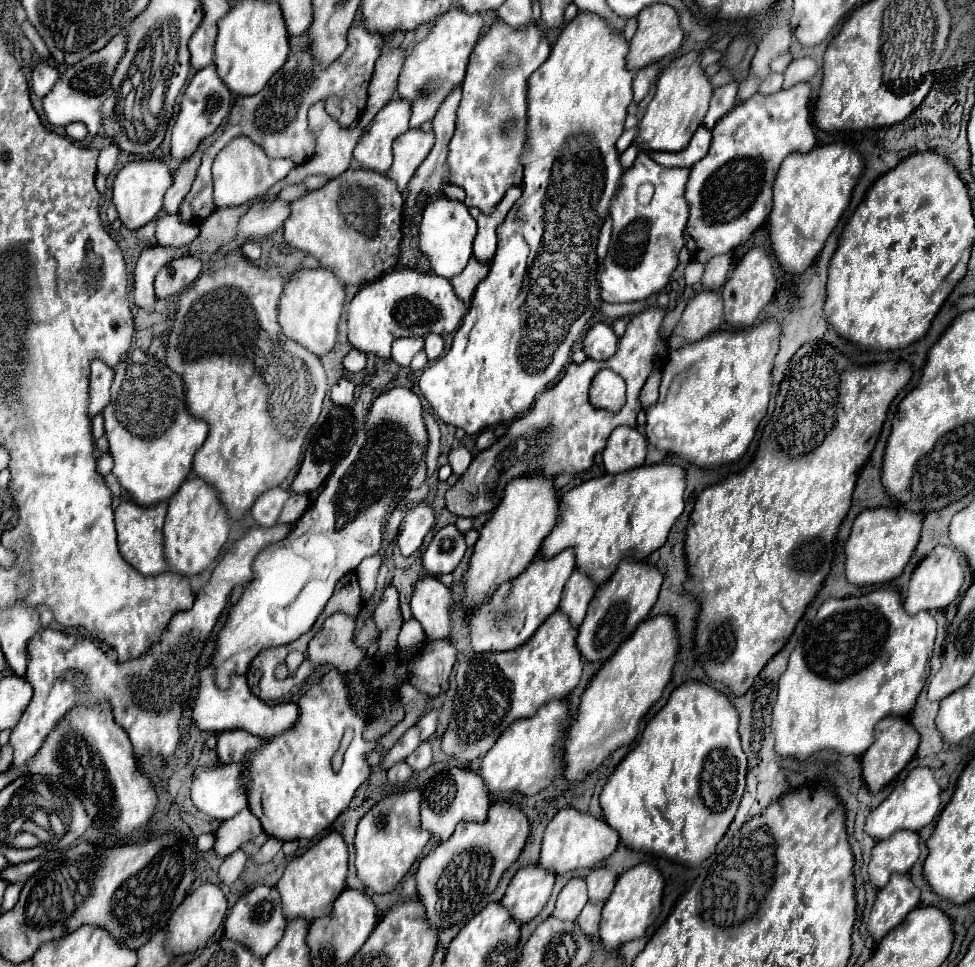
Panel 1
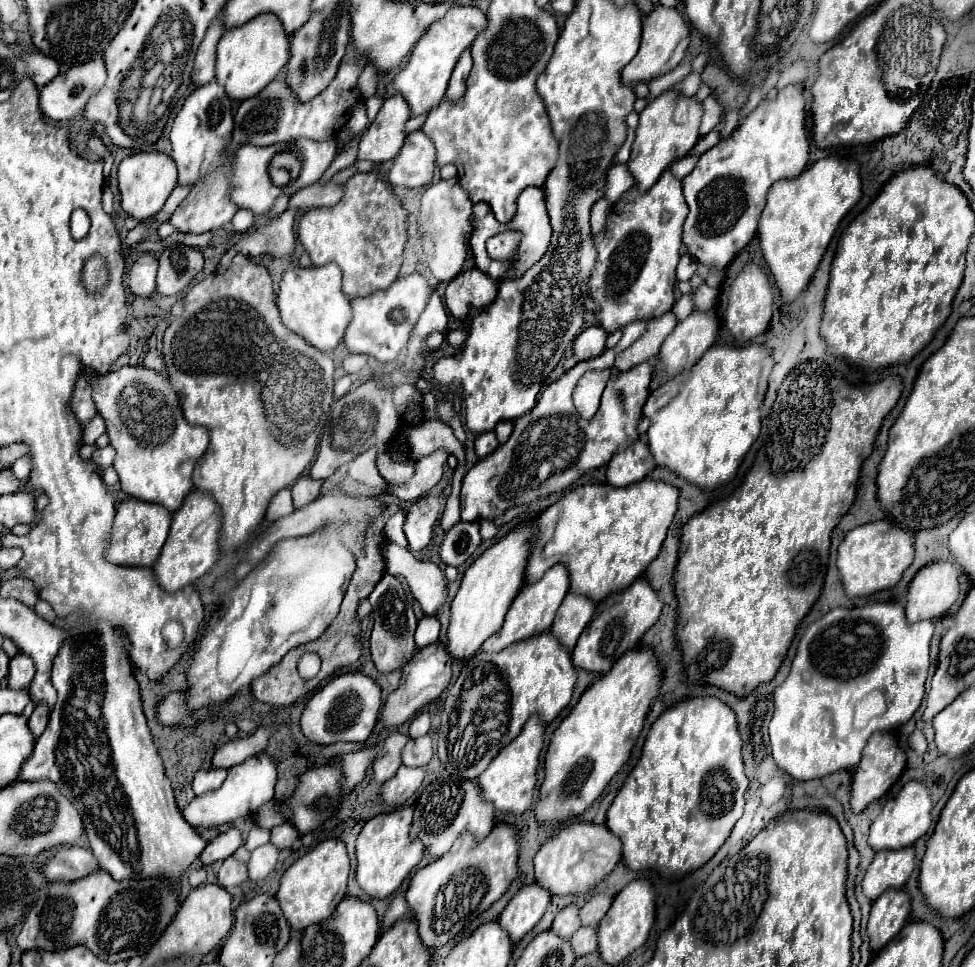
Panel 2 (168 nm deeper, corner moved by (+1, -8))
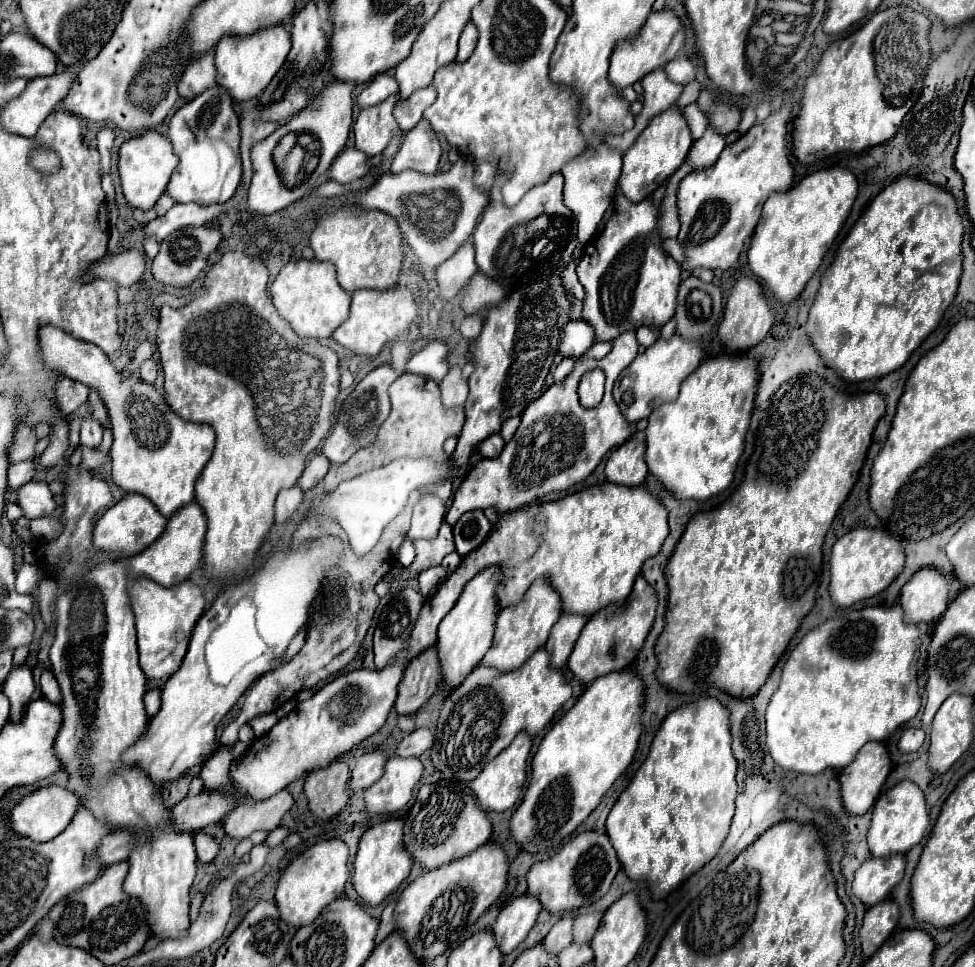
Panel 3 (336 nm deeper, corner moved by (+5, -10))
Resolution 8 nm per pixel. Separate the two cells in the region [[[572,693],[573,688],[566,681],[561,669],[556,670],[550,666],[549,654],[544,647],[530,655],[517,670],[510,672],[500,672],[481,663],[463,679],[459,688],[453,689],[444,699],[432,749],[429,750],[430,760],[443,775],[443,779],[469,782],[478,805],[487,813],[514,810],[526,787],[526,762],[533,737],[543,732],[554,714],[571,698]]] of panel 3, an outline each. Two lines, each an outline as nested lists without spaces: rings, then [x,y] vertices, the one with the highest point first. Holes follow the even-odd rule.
[[[544,647],[530,655],[517,670],[510,672],[500,672],[481,663],[463,679],[459,688],[453,689],[444,699],[432,749],[429,750],[430,760],[443,775],[443,779],[470,783],[490,761],[510,746],[519,732],[526,731],[530,737],[541,734],[554,718],[554,714],[568,702],[572,693],[573,688],[566,681],[561,669],[556,670],[550,666],[549,654]]]
[[[526,731],[519,732],[510,746],[502,750],[494,760],[490,761],[484,769],[470,781],[470,786],[475,794],[476,801],[482,810],[502,813],[506,810],[514,810],[521,801],[526,787],[525,782],[528,757],[532,748],[533,737]]]

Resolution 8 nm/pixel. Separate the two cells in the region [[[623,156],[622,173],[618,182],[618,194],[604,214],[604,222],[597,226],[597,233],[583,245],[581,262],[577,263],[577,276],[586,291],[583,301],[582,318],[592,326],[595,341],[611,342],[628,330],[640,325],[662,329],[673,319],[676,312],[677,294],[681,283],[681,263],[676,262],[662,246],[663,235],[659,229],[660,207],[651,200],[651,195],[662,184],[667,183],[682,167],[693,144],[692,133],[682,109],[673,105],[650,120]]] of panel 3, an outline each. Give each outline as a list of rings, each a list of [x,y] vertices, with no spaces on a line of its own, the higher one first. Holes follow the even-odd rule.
[[[673,105],[654,116],[635,141],[624,153],[618,192],[632,202],[641,202],[651,197],[653,192],[667,183],[667,180],[682,167],[693,144],[693,138],[682,109]]]
[[[618,192],[597,233],[583,245],[577,276],[586,291],[582,318],[592,326],[595,341],[611,342],[640,325],[662,329],[676,312],[681,283],[681,263],[662,246],[659,229],[660,207],[651,197],[632,202]]]

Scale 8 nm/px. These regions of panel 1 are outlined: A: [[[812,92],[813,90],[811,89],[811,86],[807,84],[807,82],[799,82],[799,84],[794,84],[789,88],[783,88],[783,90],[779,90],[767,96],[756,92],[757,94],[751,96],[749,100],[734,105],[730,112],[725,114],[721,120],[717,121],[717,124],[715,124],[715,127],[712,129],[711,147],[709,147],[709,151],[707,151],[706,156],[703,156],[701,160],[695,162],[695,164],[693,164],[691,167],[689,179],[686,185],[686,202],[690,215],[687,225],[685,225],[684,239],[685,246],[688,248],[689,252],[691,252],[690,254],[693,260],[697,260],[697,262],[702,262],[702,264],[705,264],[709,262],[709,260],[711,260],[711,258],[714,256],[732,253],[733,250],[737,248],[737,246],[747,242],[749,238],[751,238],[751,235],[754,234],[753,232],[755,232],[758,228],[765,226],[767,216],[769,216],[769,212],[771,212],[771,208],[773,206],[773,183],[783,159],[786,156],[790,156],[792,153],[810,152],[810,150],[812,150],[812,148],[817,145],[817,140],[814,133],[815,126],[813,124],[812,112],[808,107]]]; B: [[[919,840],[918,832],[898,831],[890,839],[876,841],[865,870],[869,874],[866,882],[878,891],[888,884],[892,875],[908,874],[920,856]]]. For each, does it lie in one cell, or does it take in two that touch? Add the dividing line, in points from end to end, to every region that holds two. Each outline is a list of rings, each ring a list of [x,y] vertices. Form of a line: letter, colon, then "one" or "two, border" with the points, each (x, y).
A: one
B: one

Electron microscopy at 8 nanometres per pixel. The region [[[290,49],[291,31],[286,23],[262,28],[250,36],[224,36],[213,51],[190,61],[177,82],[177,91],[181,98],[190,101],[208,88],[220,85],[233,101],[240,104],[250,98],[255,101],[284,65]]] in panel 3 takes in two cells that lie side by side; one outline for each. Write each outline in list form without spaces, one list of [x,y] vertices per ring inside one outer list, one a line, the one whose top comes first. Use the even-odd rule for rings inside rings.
[[[288,24],[262,28],[250,36],[224,36],[215,46],[217,85],[228,91],[233,101],[255,101],[284,65],[291,49],[291,31]]]
[[[213,50],[190,61],[177,82],[177,91],[181,98],[190,101],[208,88],[217,85],[216,76],[215,51]]]

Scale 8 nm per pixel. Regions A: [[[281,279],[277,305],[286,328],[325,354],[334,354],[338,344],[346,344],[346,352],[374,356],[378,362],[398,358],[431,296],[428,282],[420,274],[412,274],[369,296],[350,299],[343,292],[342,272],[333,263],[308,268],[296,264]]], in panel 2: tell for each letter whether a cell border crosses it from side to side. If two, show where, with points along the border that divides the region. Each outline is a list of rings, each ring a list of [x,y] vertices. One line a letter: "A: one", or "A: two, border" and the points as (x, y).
A: two, border (351, 299), (351, 318), (345, 327), (341, 341), (342, 345)

